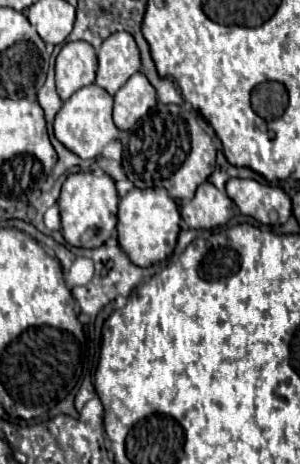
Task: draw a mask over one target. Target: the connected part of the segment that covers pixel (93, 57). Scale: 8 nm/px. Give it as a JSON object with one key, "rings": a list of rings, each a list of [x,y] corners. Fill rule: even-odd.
{"rings":[[[69,41],[55,59],[57,93],[65,101],[77,89],[91,85],[97,73],[97,51],[87,41]]]}

